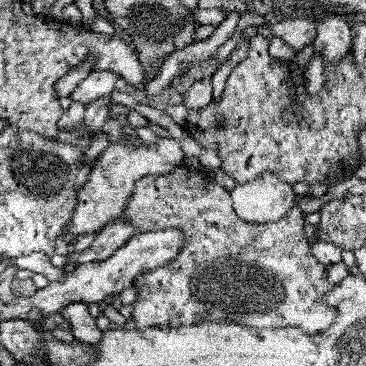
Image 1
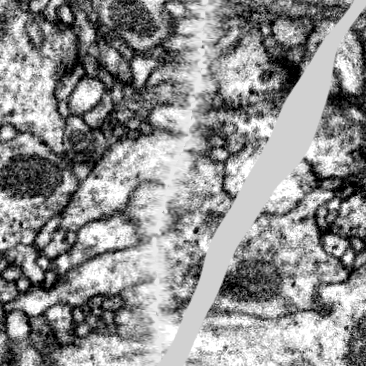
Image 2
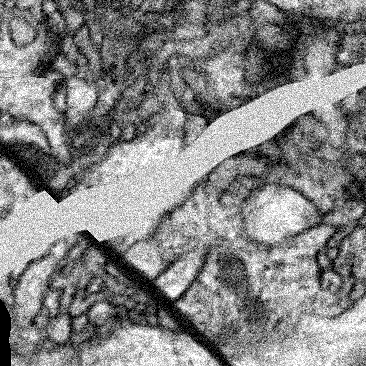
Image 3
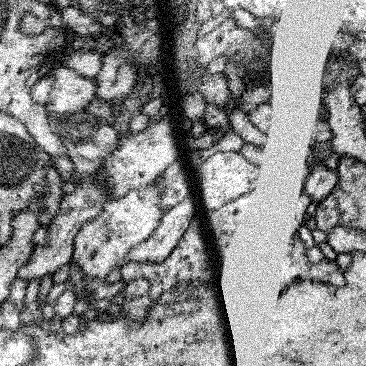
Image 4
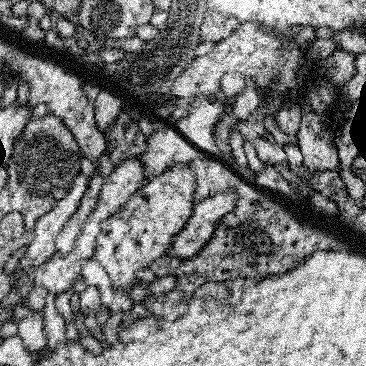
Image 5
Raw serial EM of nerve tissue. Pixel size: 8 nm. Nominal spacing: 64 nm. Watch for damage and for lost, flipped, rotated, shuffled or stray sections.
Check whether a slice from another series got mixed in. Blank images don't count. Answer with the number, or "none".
none

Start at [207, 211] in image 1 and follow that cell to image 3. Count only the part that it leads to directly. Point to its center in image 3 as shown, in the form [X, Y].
[255, 295]

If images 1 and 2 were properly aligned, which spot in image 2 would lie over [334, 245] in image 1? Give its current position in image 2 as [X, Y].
[347, 240]

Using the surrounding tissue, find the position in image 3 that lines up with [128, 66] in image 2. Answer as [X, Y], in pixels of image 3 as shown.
[109, 49]

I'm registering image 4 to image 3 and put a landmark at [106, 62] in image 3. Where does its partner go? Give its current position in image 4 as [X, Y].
[146, 67]

